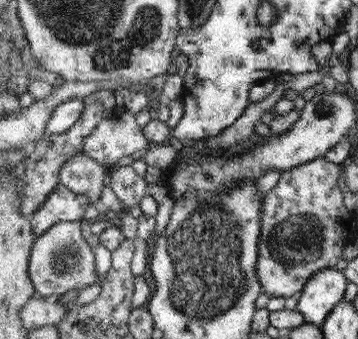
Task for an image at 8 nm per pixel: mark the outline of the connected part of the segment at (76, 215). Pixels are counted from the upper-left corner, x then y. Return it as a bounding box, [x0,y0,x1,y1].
[31,184,93,237]

